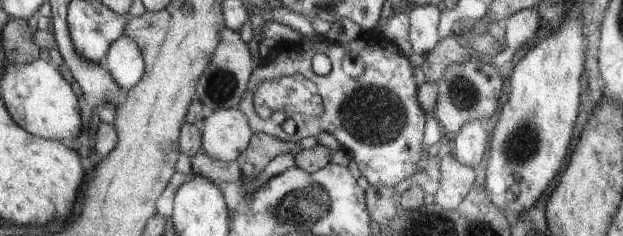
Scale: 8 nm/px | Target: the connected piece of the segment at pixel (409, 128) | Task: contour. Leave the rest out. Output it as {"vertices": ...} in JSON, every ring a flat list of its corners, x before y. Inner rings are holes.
{"vertices":[[362,34,357,39,344,44,331,43,331,41,323,39,304,43,292,43,291,47,286,49,279,47,268,60,262,60,258,66,252,68,245,93,235,108,248,117,252,133,265,133,277,139,291,142,299,142,303,137,315,138,323,131,331,133,339,142,340,147,351,153,351,160,356,163,360,175,365,177,368,185,392,188,400,181,403,181,403,179,407,179,411,173,415,173,415,167,419,169,417,161,421,159,419,151,421,151,421,135,423,135,425,117,423,117,423,111,421,111,419,103,415,101,415,91,417,91,417,87,415,87,415,81,413,81,413,75,411,75,411,63,405,59,405,55,401,55,399,49,381,35],[316,53,327,55,327,59,331,62,331,70,327,75,316,75,311,70,311,59,313,59,313,55],[295,74,310,79,313,85,316,85,323,106,323,111,321,111,319,117,311,117,299,113,286,114,277,112,269,115,267,119,261,119,255,113,253,107,255,87,261,81,271,81,275,77],[287,119,291,119,295,123,292,135,286,134,281,129,283,121]]}

